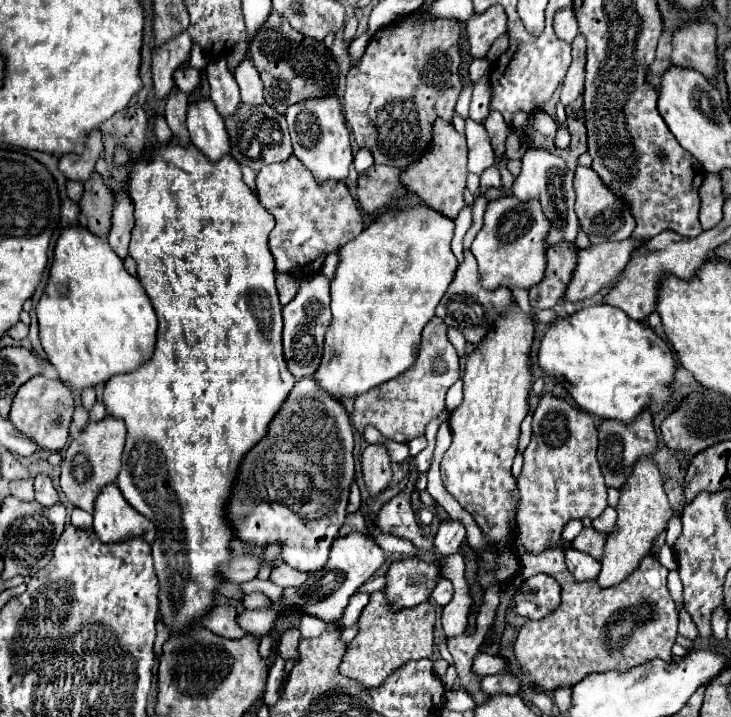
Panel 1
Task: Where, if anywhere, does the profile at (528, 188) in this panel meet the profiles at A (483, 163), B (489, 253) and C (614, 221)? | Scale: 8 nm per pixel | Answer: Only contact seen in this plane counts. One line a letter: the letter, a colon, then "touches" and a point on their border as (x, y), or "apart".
A: apart
B: touches (541, 210)
C: touches (575, 199)

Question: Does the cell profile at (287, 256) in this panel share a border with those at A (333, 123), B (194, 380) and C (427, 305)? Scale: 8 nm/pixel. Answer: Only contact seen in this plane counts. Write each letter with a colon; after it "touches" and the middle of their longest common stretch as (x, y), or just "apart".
A: touches (312, 174)
B: touches (270, 231)
C: touches (350, 239)

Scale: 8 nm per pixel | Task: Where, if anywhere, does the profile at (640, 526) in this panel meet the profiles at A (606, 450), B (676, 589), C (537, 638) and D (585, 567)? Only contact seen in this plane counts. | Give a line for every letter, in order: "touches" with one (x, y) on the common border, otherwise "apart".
A: touches (632, 468)
B: apart
C: touches (623, 579)
D: touches (600, 569)

